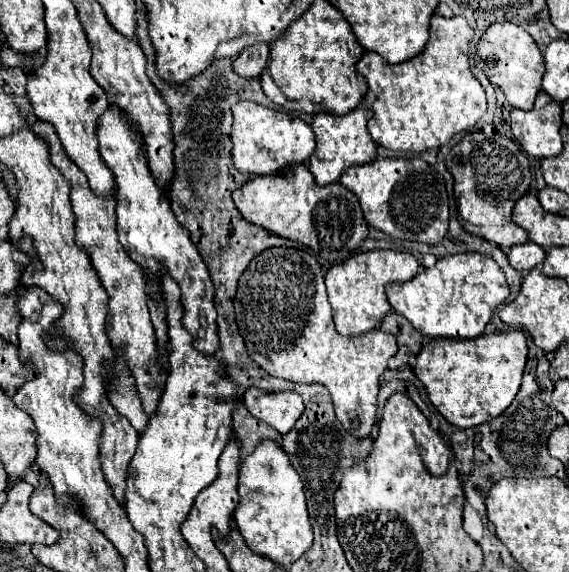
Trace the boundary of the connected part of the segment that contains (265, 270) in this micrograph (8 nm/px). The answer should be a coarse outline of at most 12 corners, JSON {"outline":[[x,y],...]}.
{"outline":[[309,251],[253,257],[233,303],[249,357],[325,385],[345,431],[371,433],[397,353],[337,333]]}

